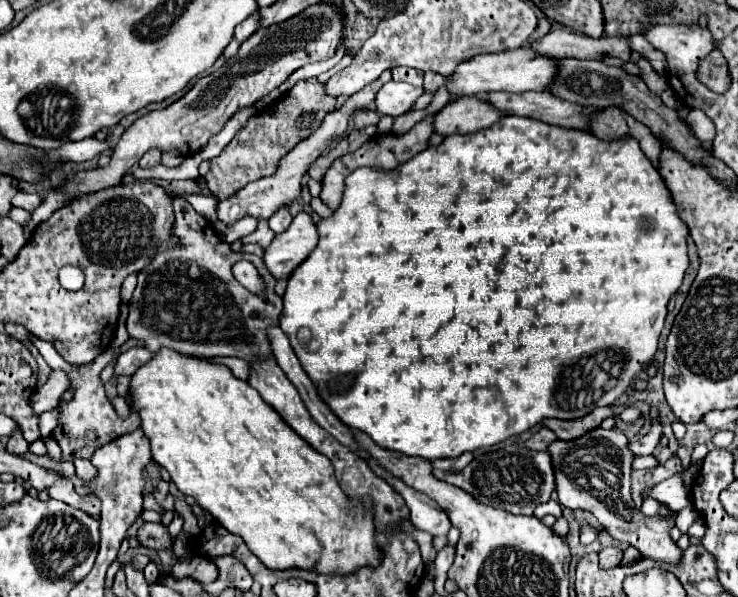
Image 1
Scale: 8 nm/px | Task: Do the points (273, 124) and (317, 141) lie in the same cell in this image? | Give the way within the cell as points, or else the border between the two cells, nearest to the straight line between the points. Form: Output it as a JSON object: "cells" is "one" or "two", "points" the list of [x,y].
{"cells":"two","points":[[276,168],[278,162],[290,150],[293,150],[302,140],[308,138],[312,132],[317,130],[326,114],[332,113],[336,109]]}

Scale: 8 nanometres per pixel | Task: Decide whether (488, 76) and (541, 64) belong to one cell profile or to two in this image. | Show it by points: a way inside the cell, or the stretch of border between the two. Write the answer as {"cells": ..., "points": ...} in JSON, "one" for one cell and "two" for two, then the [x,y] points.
{"cells":"one","points":[[514,75]]}

